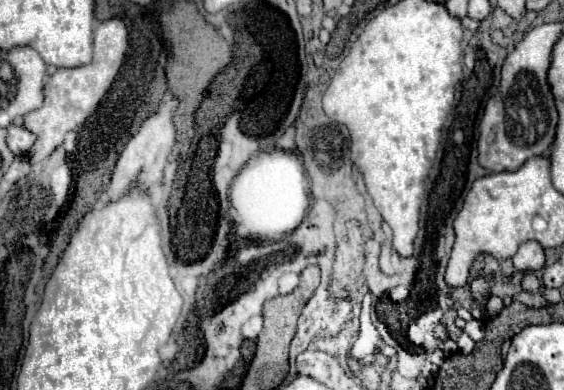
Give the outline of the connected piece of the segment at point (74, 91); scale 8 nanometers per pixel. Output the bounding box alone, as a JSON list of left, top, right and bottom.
[23,18,129,162]

